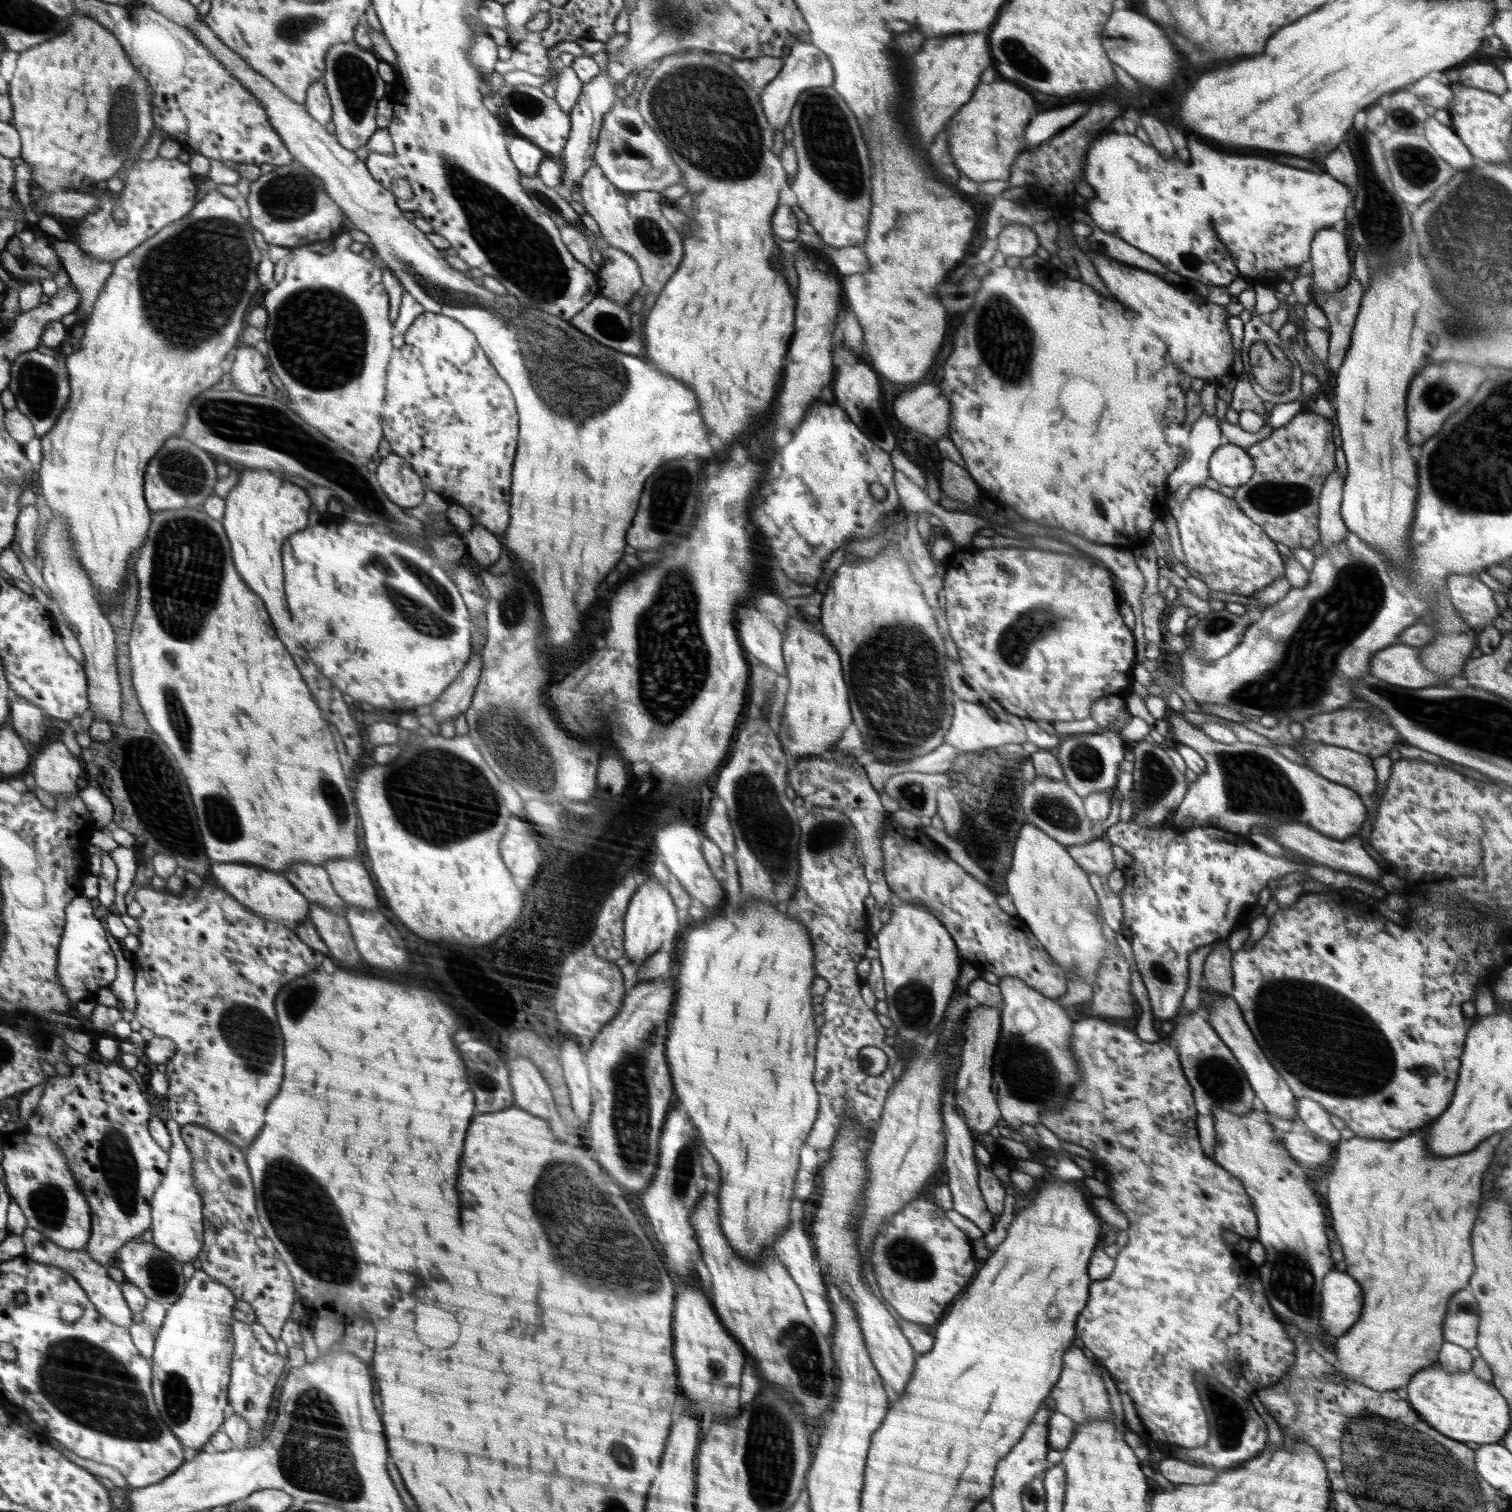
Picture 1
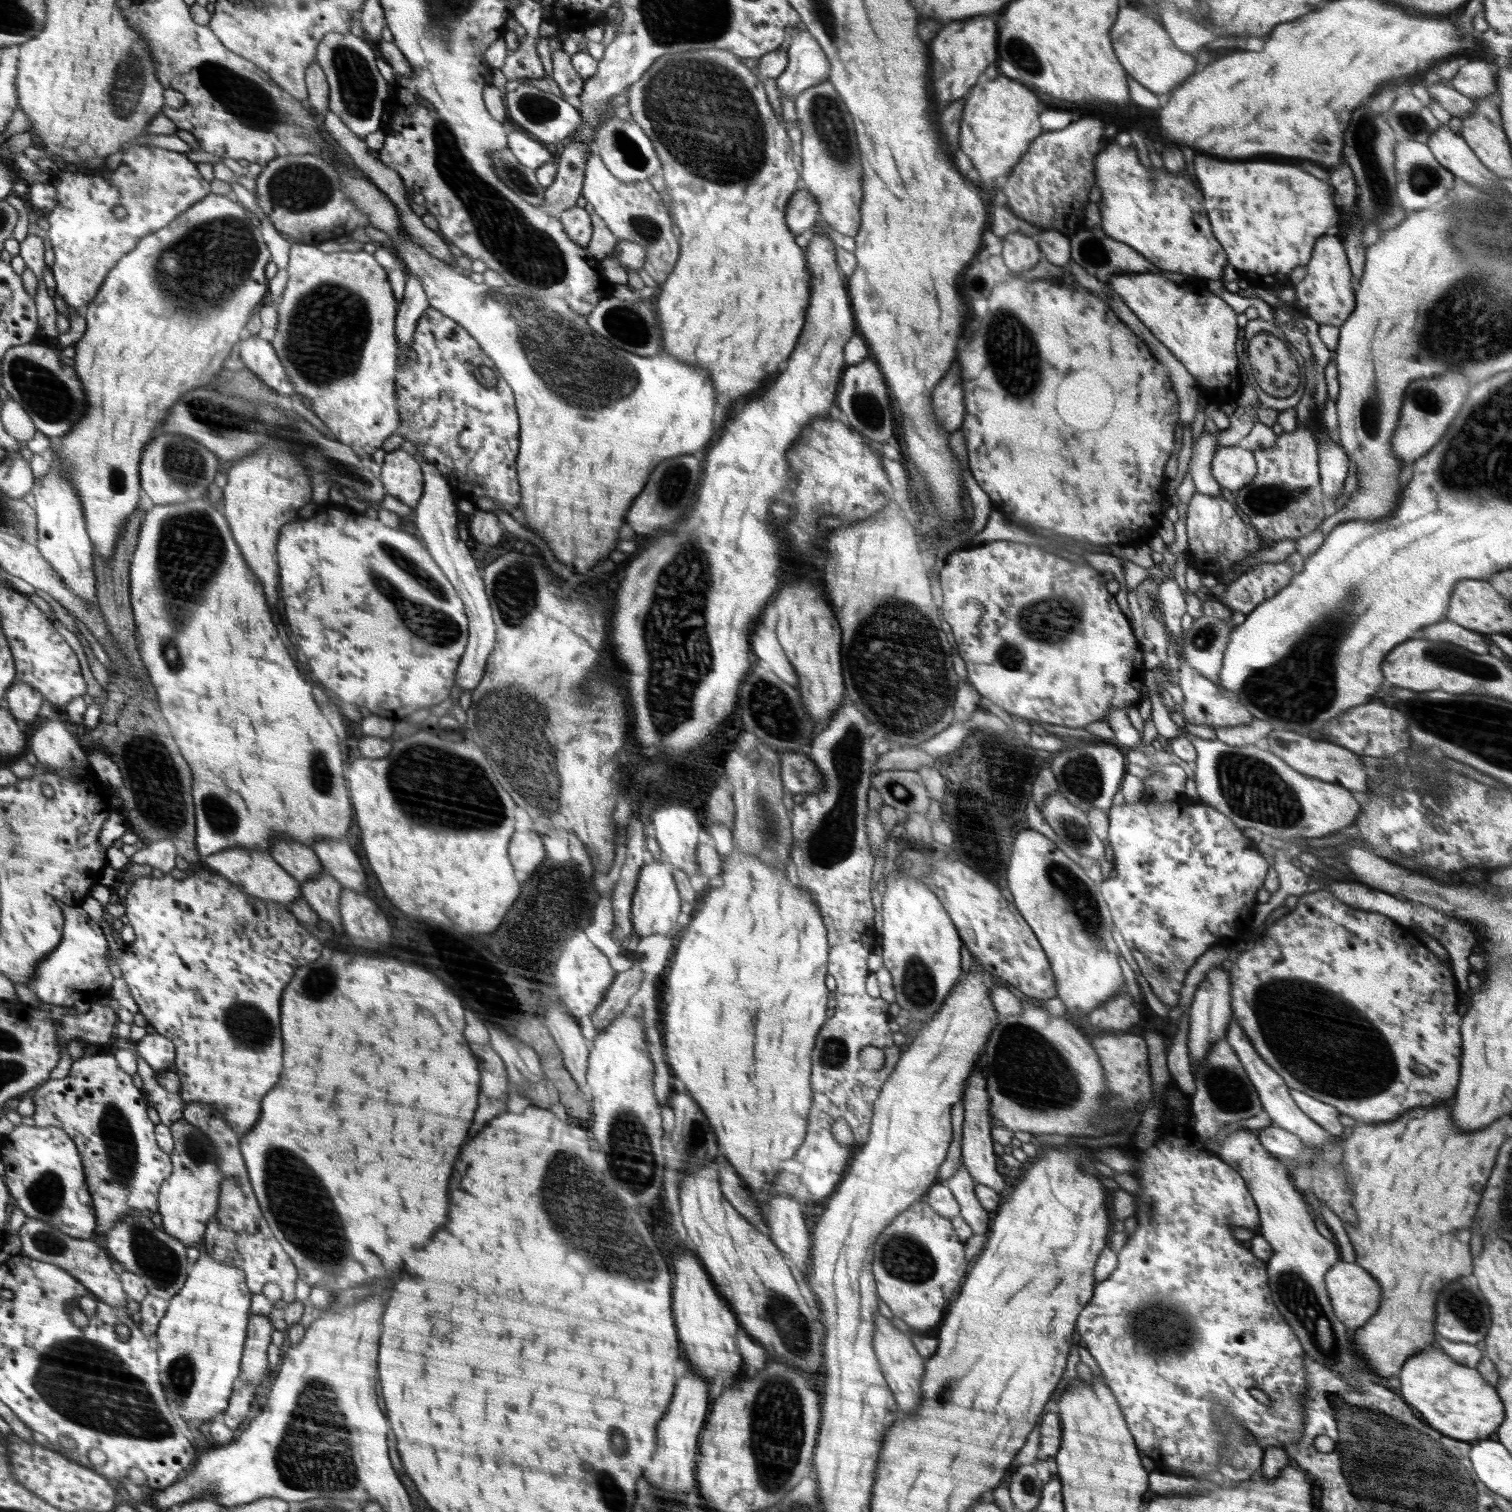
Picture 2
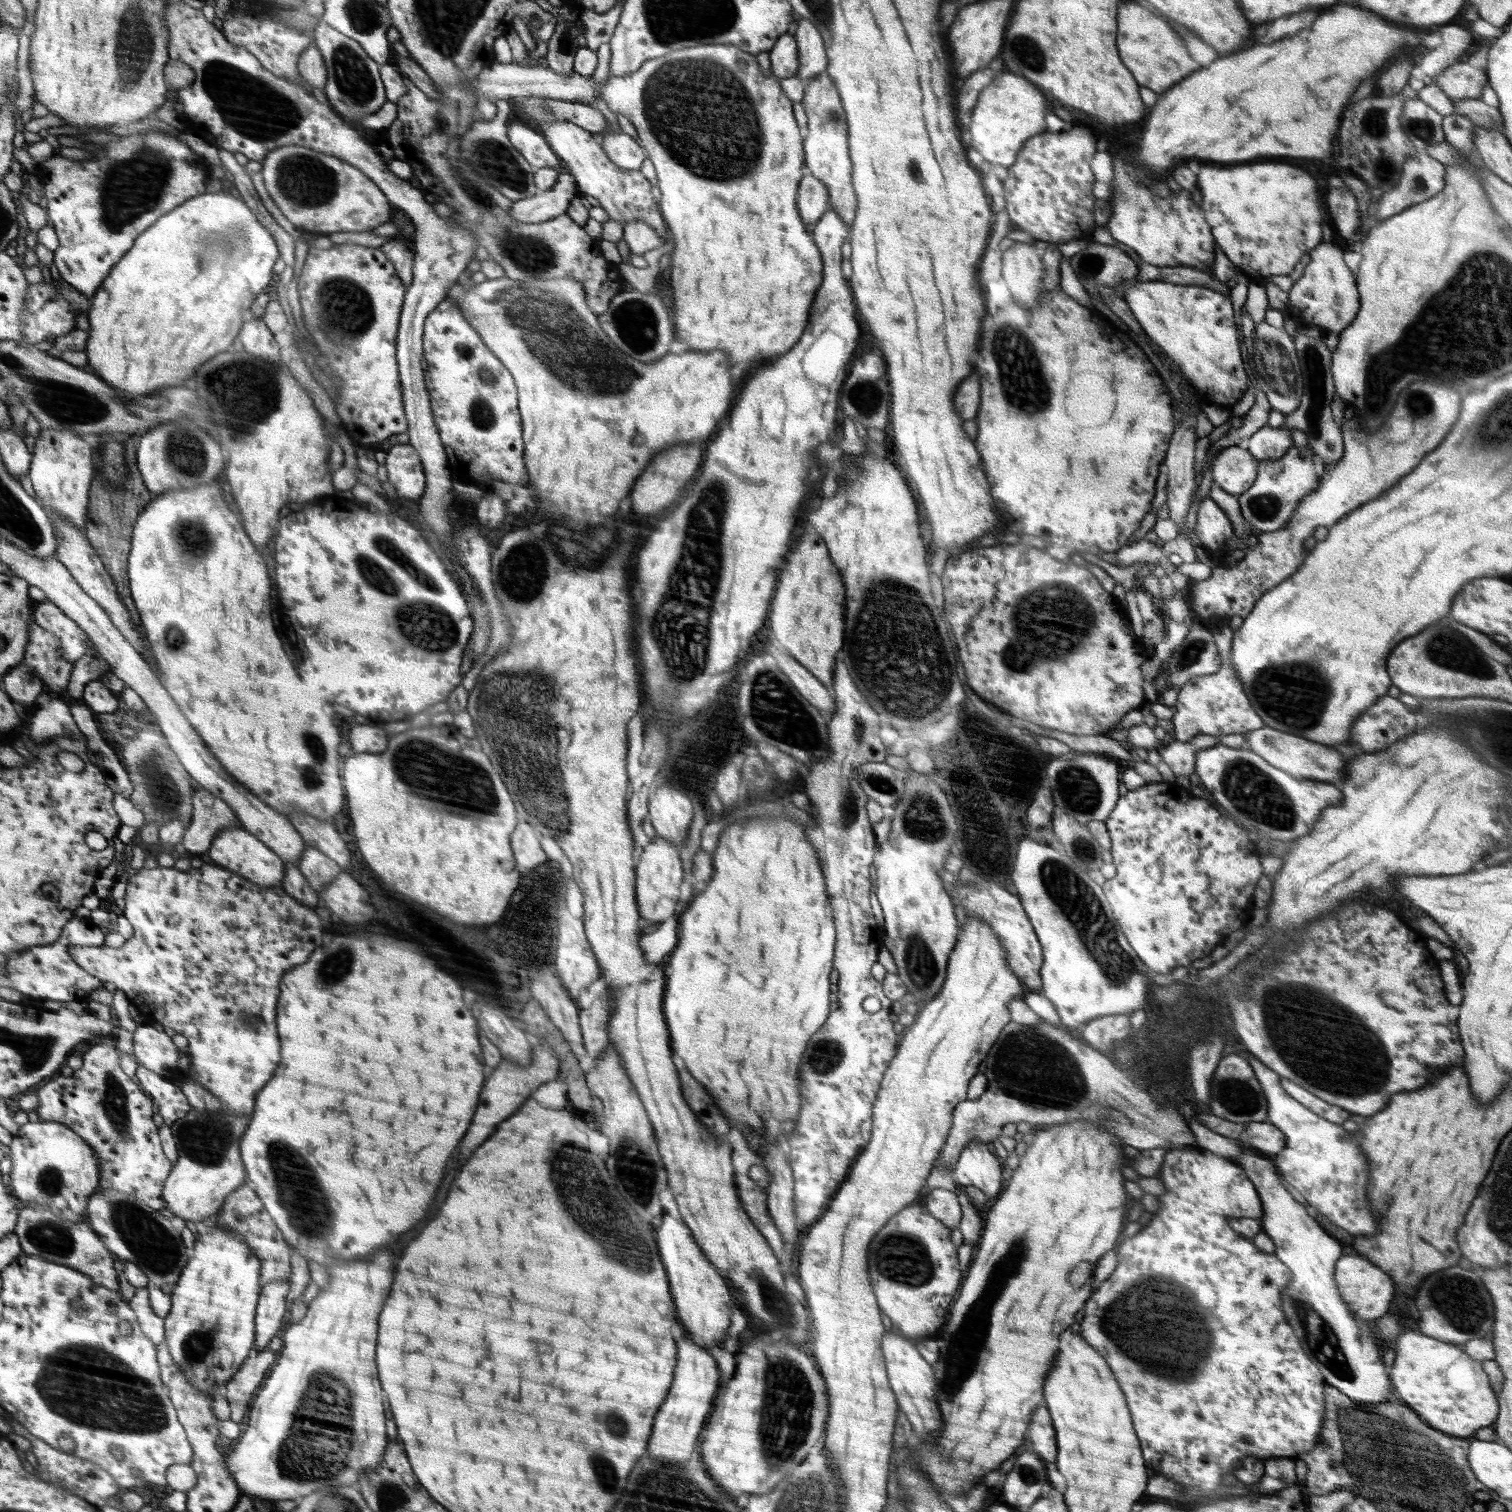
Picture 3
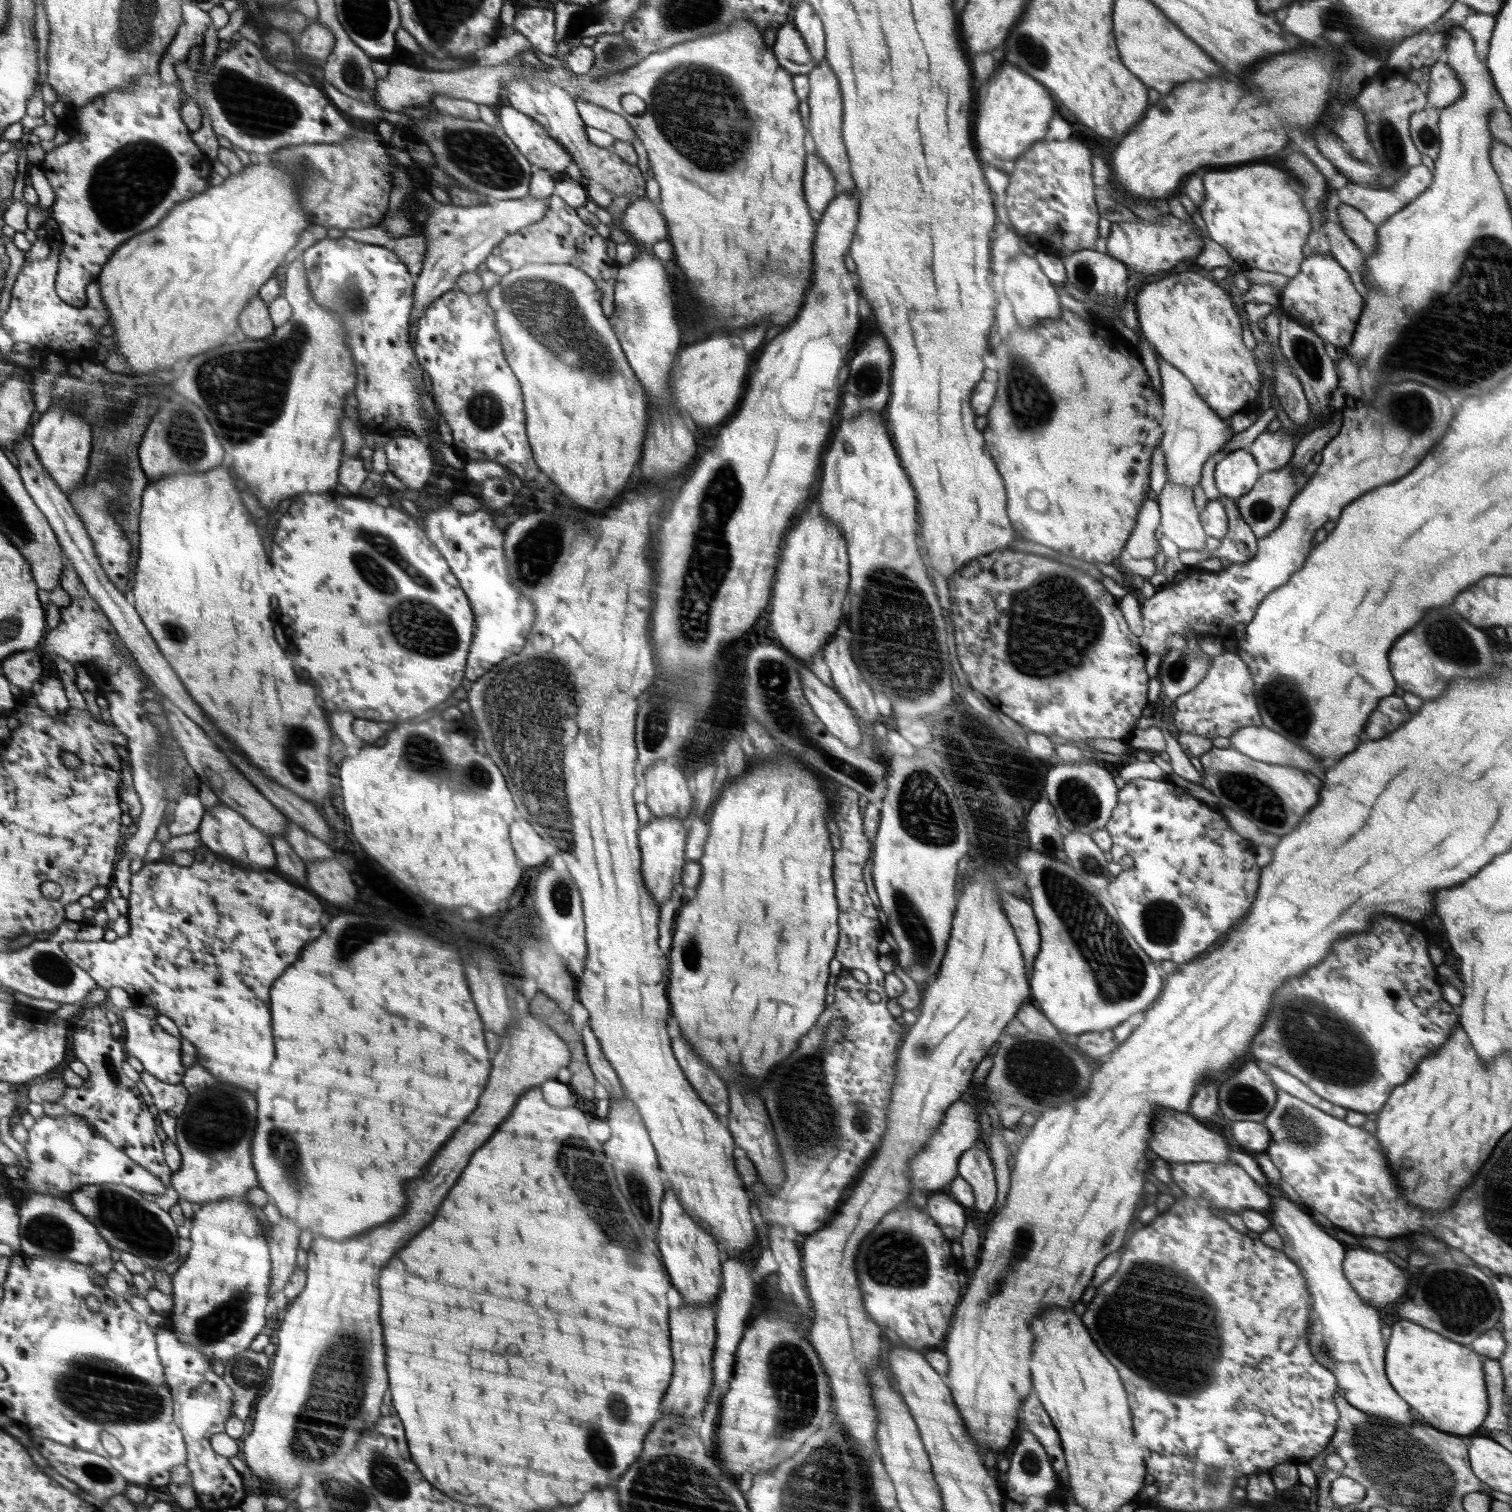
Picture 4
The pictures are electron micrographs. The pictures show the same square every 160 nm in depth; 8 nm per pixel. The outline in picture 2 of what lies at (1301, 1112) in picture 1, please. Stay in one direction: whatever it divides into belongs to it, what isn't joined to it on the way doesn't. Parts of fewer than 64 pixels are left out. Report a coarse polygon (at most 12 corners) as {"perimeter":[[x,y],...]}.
{"perimeter":[[1298,1090],[1300,1110],[1333,1136],[1343,1134],[1340,1111]]}

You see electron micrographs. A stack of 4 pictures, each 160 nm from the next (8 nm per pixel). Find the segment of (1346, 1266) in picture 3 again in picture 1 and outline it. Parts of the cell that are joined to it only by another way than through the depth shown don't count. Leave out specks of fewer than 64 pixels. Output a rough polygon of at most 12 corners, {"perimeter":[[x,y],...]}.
{"perimeter":[[1345,1272],[1323,1278],[1322,1329],[1332,1341],[1360,1318],[1362,1290]]}

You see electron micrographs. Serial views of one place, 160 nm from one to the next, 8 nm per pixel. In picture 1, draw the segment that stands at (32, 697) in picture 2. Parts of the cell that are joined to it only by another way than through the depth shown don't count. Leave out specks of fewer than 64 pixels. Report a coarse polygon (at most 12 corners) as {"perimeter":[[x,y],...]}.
{"perimeter":[[15,695],[11,726],[30,744],[46,736],[43,710]]}

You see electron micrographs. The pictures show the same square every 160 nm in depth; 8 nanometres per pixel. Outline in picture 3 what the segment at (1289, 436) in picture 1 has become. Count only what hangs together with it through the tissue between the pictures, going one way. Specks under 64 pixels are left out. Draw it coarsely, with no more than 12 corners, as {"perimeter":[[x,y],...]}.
{"perimeter":[[1290,447],[1257,463],[1239,495],[1262,533],[1287,526],[1318,487],[1313,454]]}

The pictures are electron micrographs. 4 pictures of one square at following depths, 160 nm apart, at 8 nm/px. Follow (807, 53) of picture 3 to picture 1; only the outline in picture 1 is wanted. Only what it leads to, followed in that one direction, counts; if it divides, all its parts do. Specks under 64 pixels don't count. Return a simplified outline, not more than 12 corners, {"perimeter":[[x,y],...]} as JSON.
{"perimeter":[[797,40],[760,94],[769,125],[784,130],[804,90],[832,86],[826,54]]}

